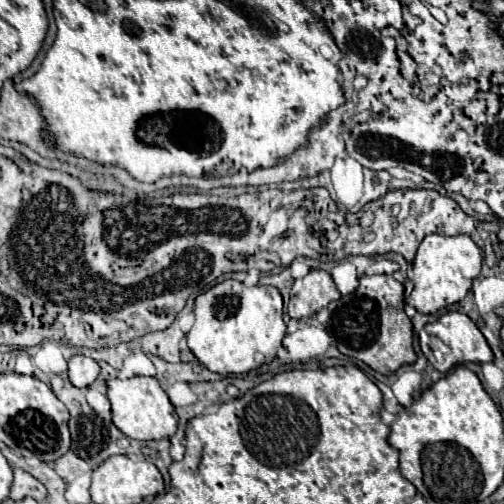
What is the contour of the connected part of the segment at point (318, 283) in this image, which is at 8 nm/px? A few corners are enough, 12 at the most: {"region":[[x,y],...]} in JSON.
{"region":[[314,269],[294,281],[288,315],[310,317],[336,299],[332,275]]}

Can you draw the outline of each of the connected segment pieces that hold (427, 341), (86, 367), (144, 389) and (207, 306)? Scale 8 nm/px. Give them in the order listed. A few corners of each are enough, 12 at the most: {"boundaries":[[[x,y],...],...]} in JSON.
{"boundaries":[[[444,313],[418,333],[430,365],[490,363],[494,353],[472,319]],[[86,355],[68,361],[74,387],[88,387],[96,381],[100,365]],[[154,377],[108,381],[114,425],[130,439],[176,433]],[[228,279],[196,297],[188,347],[220,375],[274,361],[276,287]]]}

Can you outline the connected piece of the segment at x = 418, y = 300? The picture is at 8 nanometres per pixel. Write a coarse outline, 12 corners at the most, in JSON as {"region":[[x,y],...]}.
{"region":[[426,235],[412,263],[412,303],[438,313],[480,275],[468,235]]}

